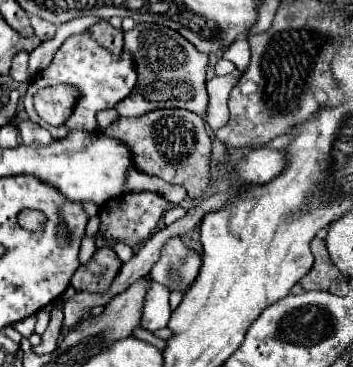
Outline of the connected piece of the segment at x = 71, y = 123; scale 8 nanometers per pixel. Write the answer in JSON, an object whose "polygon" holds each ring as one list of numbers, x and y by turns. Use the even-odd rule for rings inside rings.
{"polygon":[[88,33,68,37,64,41,64,45,58,49,58,53,54,55,50,65,41,73,40,78,30,83,23,98,23,104,26,107,26,111,28,111,28,117,34,123,46,127,52,133,52,137,64,137,70,131,70,127,86,127,88,131,96,129,98,127,96,125,96,113,100,109,110,109,118,101,122,101,132,91,132,87,136,85,136,79,138,79,138,73,136,73,134,65,112,65,114,59,116,59,116,55,108,53,106,49,102,49],[60,83,68,83,68,85,76,87,76,91,80,95,76,99,76,105,74,105,72,115,66,121,66,125,52,127,52,125,48,125,46,121,42,121,38,117,38,113,34,109,33,99,36,91,46,87,52,87,52,85,60,85]]}

